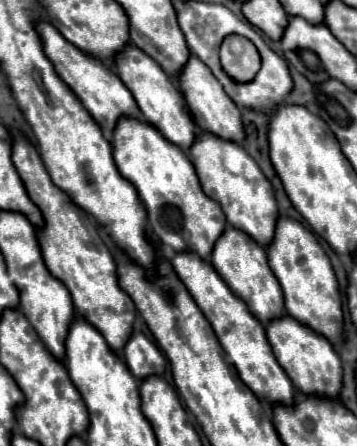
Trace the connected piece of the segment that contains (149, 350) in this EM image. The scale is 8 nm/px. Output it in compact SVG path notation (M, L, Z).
M139 331L131 333L129 341L123 347L123 357L131 373L141 379L147 377L147 373L161 375L165 369L165 357L159 351L159 347Z

